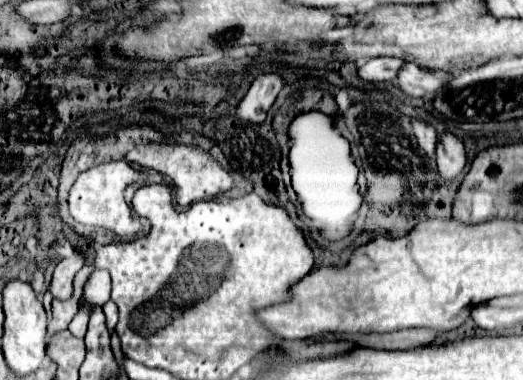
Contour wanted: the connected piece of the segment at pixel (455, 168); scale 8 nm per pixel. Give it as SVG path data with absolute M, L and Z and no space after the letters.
M444 133L436 149L436 161L438 161L438 171L444 177L444 181L452 183L466 165L462 141L450 133Z

